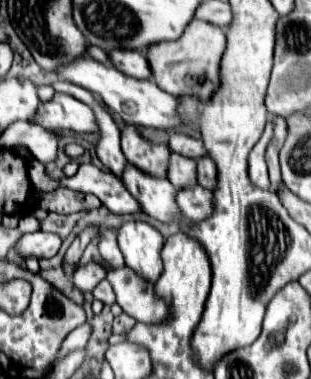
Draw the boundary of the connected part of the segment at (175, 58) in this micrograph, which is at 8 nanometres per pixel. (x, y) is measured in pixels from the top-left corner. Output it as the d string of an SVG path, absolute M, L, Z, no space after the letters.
M192 20L186 32L172 42L154 44L148 48L146 58L150 62L154 82L172 96L196 96L200 104L208 104L220 86L220 62L226 50L226 32L216 24Z

